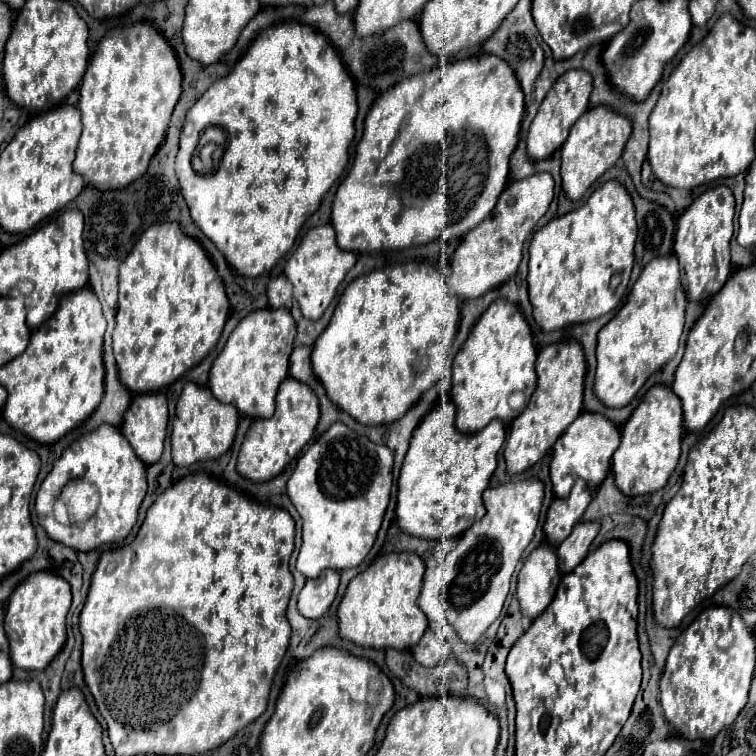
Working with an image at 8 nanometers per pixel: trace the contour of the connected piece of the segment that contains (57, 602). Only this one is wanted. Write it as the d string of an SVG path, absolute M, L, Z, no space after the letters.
M52 572L30 574L10 596L6 604L6 636L10 642L10 660L22 670L44 670L66 642L66 614L72 604L70 584Z

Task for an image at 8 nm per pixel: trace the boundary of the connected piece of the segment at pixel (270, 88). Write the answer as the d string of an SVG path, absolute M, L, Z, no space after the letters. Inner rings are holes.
M298 22L262 30L234 70L216 80L190 108L176 156L180 190L194 224L212 240L240 276L254 278L270 270L294 246L302 224L318 210L322 196L340 178L348 162L356 110L354 82L338 52L318 30ZM208 126L220 126L228 138L228 146L218 170L202 176L192 170L190 160L200 134Z

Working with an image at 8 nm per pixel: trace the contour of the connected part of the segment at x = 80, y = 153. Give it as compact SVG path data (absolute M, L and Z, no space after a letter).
M136 22L128 28L110 30L104 40L98 44L90 66L80 84L80 102L78 108L82 112L82 136L76 150L76 160L72 170L82 174L86 184L98 190L116 190L124 188L136 178L140 178L150 158L156 154L158 146L164 140L164 134L170 124L172 110L182 92L182 72L176 60L174 50L166 42L166 38L146 22Z

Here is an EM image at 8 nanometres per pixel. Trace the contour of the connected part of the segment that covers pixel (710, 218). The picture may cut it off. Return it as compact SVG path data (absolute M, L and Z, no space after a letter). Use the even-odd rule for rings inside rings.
M728 186L706 190L678 218L674 252L686 274L688 300L696 300L696 302L708 300L728 280L732 270L730 264L730 238L734 232L732 222L734 222L734 196Z

